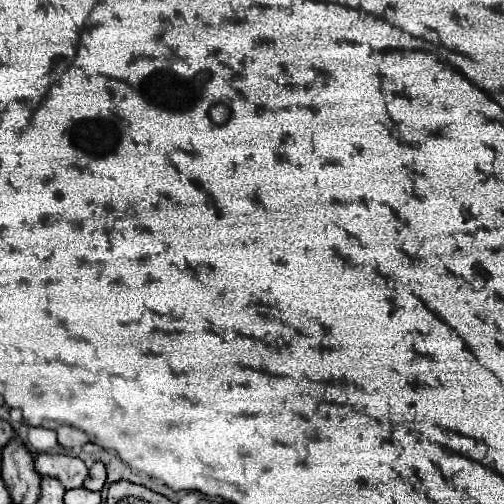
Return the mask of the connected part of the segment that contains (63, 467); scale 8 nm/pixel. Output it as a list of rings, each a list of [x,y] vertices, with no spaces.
[[[41,453],[35,459],[35,471],[43,477],[55,477],[65,489],[81,487],[89,473],[81,459],[67,455],[47,455],[47,453]]]

